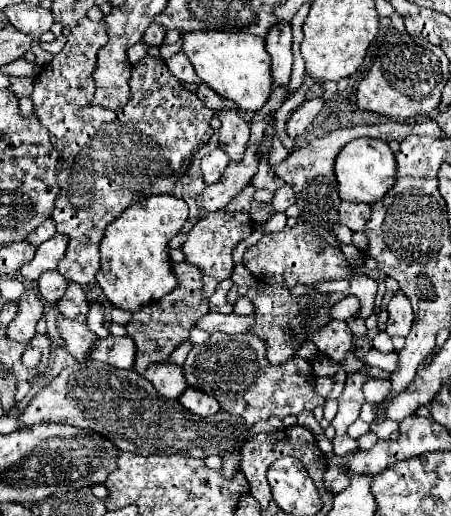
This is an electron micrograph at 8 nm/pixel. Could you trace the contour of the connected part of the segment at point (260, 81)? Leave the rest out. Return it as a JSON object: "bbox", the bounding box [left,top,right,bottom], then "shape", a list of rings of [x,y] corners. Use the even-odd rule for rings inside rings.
{"bbox":[181,31,273,111],"shape":[[[197,31],[183,35],[181,49],[199,79],[217,91],[221,97],[227,97],[243,111],[257,111],[265,105],[271,95],[273,77],[271,77],[271,57],[265,49],[263,37],[255,37],[251,33],[227,33],[227,31]]]}

